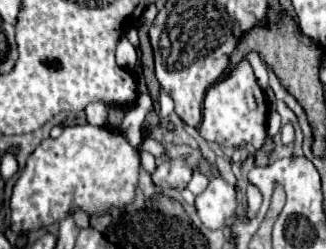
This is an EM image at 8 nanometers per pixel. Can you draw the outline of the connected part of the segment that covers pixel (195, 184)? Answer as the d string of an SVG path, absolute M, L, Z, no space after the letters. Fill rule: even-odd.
M195 167L195 169L193 169L193 177L191 177L191 181L189 181L187 187L193 191L193 195L199 195L199 193L207 187L207 175L203 175L203 173Z

